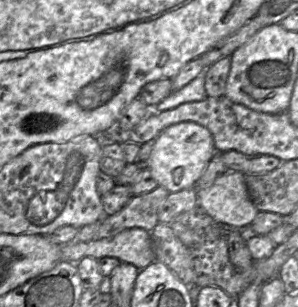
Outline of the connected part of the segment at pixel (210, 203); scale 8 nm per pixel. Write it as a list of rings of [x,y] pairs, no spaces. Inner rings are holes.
[[[228,171],[207,188],[197,189],[197,206],[217,223],[247,228],[258,210],[254,206],[243,172]]]

